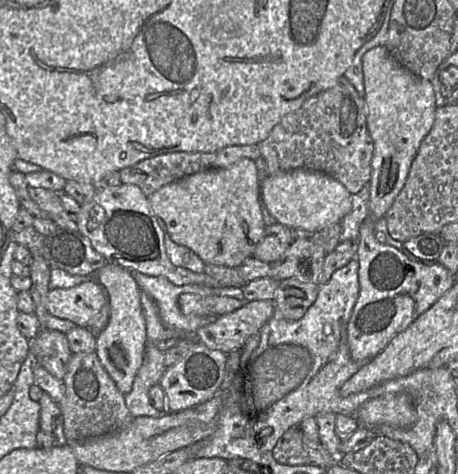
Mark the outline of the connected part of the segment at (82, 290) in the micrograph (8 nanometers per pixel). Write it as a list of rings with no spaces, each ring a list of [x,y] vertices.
[[[93,279],[71,288],[49,290],[46,309],[52,316],[87,328],[106,301],[104,288]]]

